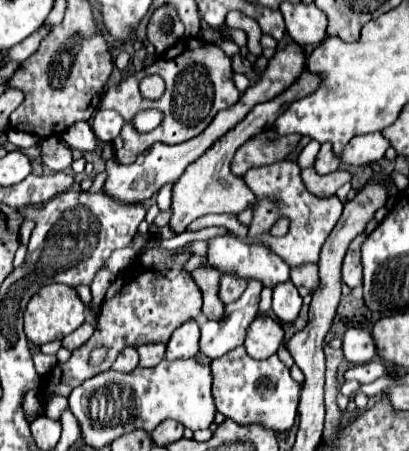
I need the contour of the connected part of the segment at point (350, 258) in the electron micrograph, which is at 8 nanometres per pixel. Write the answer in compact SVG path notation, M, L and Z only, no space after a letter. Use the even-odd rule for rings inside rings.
M366 233L358 235L350 247L348 247L348 253L344 257L344 265L342 265L342 281L354 289L358 285L362 285L362 263L360 263L360 247L366 239Z

